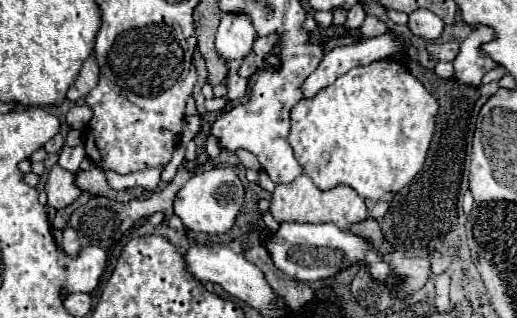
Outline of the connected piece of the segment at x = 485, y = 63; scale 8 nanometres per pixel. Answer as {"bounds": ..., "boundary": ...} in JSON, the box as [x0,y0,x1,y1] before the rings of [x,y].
{"bounds":[453,25,497,87],"boundary":[[[479,25],[461,43],[461,51],[453,61],[455,79],[459,83],[479,87],[481,77],[487,71],[497,67],[497,63],[489,55],[483,55],[483,49],[481,49],[483,43],[489,43],[491,39],[495,39],[495,31],[491,31],[491,27],[487,27],[487,25]]]}

